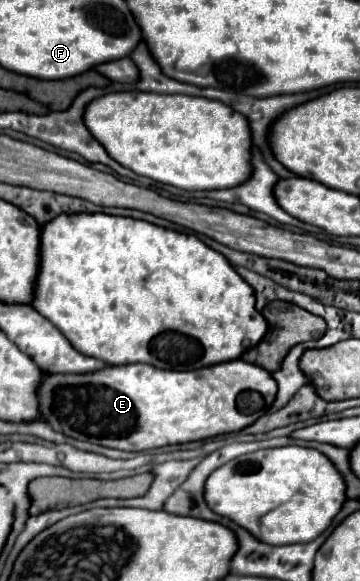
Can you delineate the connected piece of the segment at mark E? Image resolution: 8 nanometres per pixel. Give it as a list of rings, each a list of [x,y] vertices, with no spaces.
[[[232,360],[188,372],[158,370],[148,364],[126,364],[110,366],[90,374],[44,374],[38,396],[44,422],[48,422],[56,432],[108,448],[144,452],[168,444],[196,442],[228,432],[238,432],[254,424],[270,410],[276,390],[278,386],[272,372],[244,360]]]

